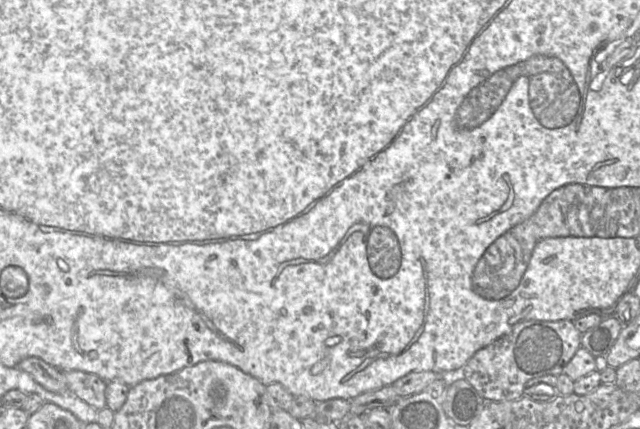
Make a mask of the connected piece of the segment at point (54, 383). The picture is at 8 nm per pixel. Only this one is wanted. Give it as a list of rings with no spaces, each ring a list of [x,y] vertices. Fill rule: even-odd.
[[[28,357],[22,360],[17,367],[31,375],[37,383],[50,392],[58,394],[69,392],[64,372],[40,358]]]

